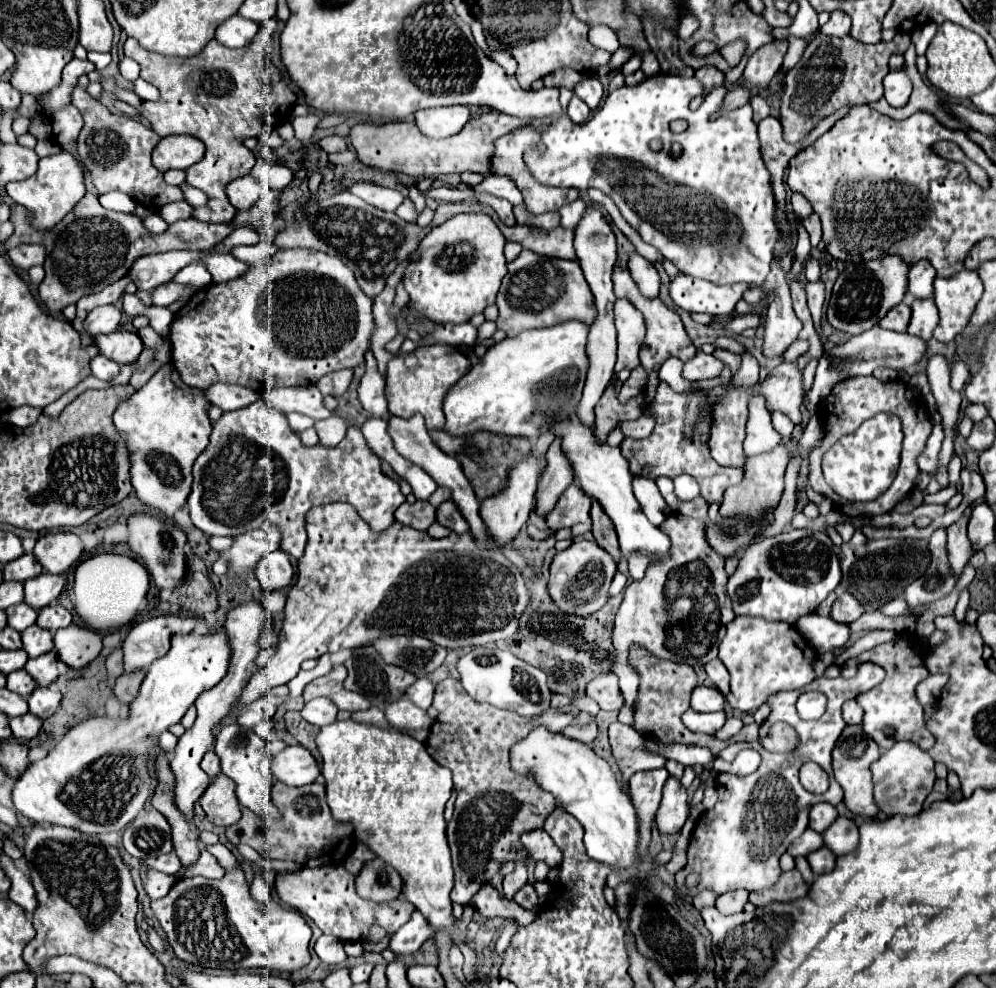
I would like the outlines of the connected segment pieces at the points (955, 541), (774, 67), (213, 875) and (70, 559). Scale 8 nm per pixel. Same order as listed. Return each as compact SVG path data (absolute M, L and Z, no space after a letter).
M961 517L947 529L947 551L949 551L949 565L955 575L963 571L963 567L969 563L973 549L971 541L967 537L967 517Z
M773 41L771 45L763 45L749 57L749 63L743 73L745 83L755 91L767 89L771 79L783 65L785 53L787 53L787 41Z
M203 851L199 861L193 865L193 867L187 867L187 869L181 869L177 873L177 877L195 877L195 875L203 875L203 877L209 877L209 879L219 879L223 877L225 869L219 865L219 861L209 853L209 851Z
M55 533L55 535L43 535L33 555L41 563L41 567L47 573L65 573L83 553L83 543L73 533Z

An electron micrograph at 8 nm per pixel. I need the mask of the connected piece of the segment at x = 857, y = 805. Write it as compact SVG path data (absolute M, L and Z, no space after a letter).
M861 725L843 729L843 733L833 749L833 771L835 771L837 783L845 791L843 803L855 815L875 817L879 813L879 807L873 801L873 785L871 785L871 771L869 771L869 765L877 759L879 759L879 747L875 745L875 741L871 741L871 737L867 737L867 733L863 733Z

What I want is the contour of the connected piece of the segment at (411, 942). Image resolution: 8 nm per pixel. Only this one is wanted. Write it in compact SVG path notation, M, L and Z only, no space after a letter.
M415 909L411 919L391 937L389 949L397 955L403 955L403 951L413 953L423 945L423 941L427 937L429 937L429 925L427 925L425 917Z

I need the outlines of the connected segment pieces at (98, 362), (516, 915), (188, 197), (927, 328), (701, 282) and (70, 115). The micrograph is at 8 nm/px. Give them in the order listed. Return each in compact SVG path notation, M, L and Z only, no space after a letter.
M97 355L95 359L91 359L91 375L95 375L97 379L103 379L103 381L111 381L117 373L119 373L119 365L103 355Z
M489 883L477 891L477 895L469 901L469 905L473 909L477 909L483 917L517 919L521 925L529 925L535 919L535 911L527 911L521 905L517 905L515 901L507 901Z
M183 183L179 189L183 191L183 197L185 197L185 201L187 201L191 207L201 207L201 205L205 205L207 195L205 195L205 193L201 193L199 189L195 189L193 185Z
M915 299L911 309L913 309L913 315L911 315L907 333L929 341L933 337L937 321L939 321L937 307L935 307L933 299Z
M677 275L669 283L669 295L677 307L689 313L709 313L709 315L731 315L735 303L741 299L749 285L715 285L705 279L695 279L691 275Z
M67 105L51 117L51 125L53 125L55 141L59 145L67 145L67 143L75 143L79 131L83 127L83 117L73 105Z

